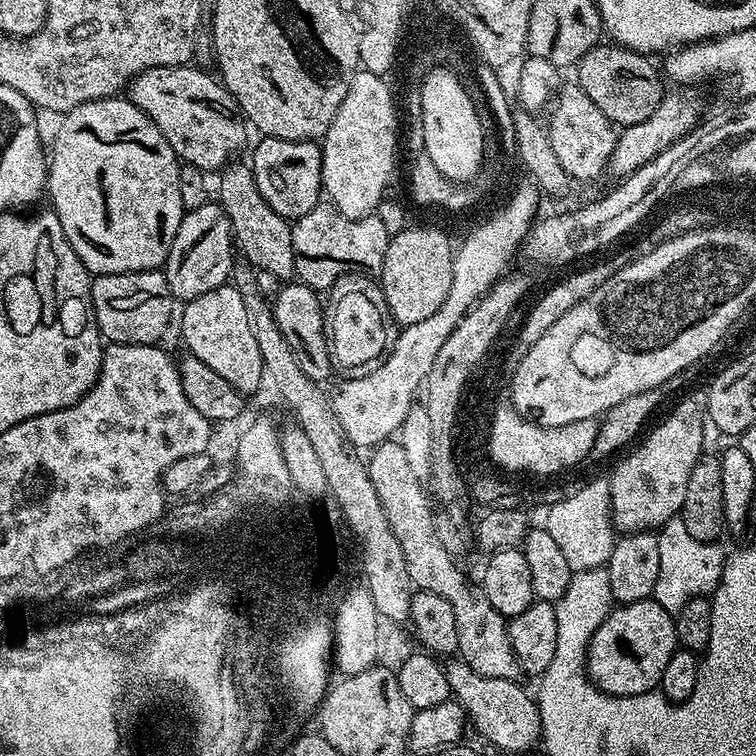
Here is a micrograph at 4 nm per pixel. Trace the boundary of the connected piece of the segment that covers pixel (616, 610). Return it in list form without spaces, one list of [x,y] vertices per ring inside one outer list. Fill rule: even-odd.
[[[653,598],[645,601],[630,602],[613,607],[608,617],[594,630],[588,643],[586,667],[588,677],[593,684],[611,696],[637,696],[643,692],[653,691],[662,678],[662,670],[666,670],[666,662],[678,651],[676,642],[676,621],[673,613],[666,611]]]

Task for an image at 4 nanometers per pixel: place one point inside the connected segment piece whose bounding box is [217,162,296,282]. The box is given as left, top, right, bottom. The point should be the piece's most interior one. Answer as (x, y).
(265, 239)

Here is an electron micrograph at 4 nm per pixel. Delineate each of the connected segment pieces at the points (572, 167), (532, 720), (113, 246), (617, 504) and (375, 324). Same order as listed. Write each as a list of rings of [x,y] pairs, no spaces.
[[[565,83],[556,93],[550,108],[552,117],[546,120],[546,125],[554,155],[565,174],[573,181],[592,180],[600,171],[604,172],[609,167],[618,132],[608,121],[606,114],[602,114],[602,110],[598,110],[598,106],[590,102],[586,90],[582,90],[579,83],[571,83]]]
[[[452,658],[447,661],[444,673],[450,682],[450,690],[456,703],[464,708],[465,717],[493,744],[496,748],[501,748],[504,752],[528,752],[532,747],[541,743],[540,735],[540,712],[536,709],[536,701],[523,688],[523,683],[506,680],[504,678],[486,678],[480,676],[470,666],[466,666],[463,660]]]
[[[127,98],[87,100],[82,106],[74,106],[70,111],[63,113],[61,120],[64,121],[61,122],[52,144],[50,140],[46,196],[47,199],[52,199],[51,211],[55,212],[58,222],[62,222],[62,230],[74,254],[78,254],[84,267],[96,276],[122,274],[123,272],[150,272],[159,269],[168,256],[170,246],[174,242],[174,234],[178,234],[178,226],[186,211],[182,206],[182,194],[178,194],[178,170],[181,161],[176,159],[170,142],[166,142],[162,130],[158,130],[158,126],[154,126],[154,122],[150,122],[150,118],[146,118],[146,114],[142,114],[142,110],[138,110],[138,106],[134,106]]]
[[[684,400],[678,403],[674,412],[666,417],[640,444],[640,446],[634,449],[624,460],[620,461],[618,466],[614,470],[613,476],[609,477],[610,483],[610,509],[613,525],[617,531],[627,534],[630,532],[643,532],[643,531],[653,531],[659,529],[663,524],[667,523],[669,519],[677,517],[682,511],[686,496],[686,483],[689,482],[690,472],[693,470],[694,466],[697,464],[700,457],[703,455],[704,449],[703,444],[703,434],[706,431],[704,418],[702,415],[702,410],[700,410],[697,404],[692,400]]]
[[[348,272],[345,276],[340,276],[334,281],[330,289],[330,295],[333,296],[333,300],[332,308],[330,304],[326,312],[326,335],[328,351],[332,354],[335,367],[337,369],[356,368],[352,370],[364,370],[383,360],[396,340],[398,325],[386,306],[386,298],[379,283],[371,275]]]

